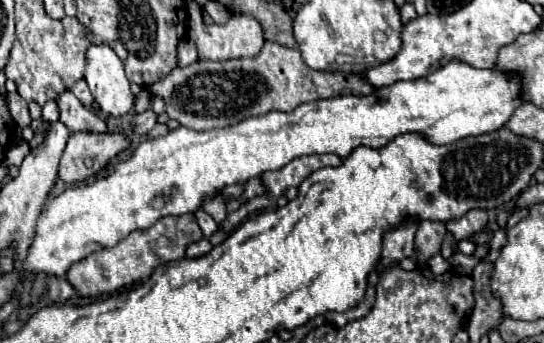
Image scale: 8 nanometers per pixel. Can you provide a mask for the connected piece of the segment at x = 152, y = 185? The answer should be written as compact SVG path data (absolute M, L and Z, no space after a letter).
M449 61L441 69L431 75L415 81L399 81L389 87L379 87L371 95L355 97L341 95L331 99L319 99L311 103L303 103L289 113L271 111L263 117L243 119L239 125L211 129L211 131L193 131L187 127L179 127L171 131L167 137L157 137L141 143L131 159L119 163L113 175L105 179L97 179L87 185L75 185L51 199L37 221L37 233L31 243L29 255L23 263L23 279L33 273L47 273L55 277L63 277L71 263L85 259L87 255L103 249L115 247L115 243L123 241L135 229L149 229L155 221L167 215L185 215L193 213L201 207L205 197L219 193L223 187L233 183L247 183L251 177L257 177L265 171L281 169L291 159L301 155L321 155L335 153L345 159L355 147L385 147L391 139L401 133L415 131L427 135L435 145L447 145L463 137L483 135L501 129L515 109L525 103L523 99L523 77L517 71L501 71L497 67L477 69L463 61Z

